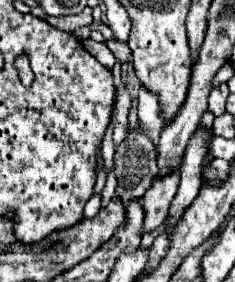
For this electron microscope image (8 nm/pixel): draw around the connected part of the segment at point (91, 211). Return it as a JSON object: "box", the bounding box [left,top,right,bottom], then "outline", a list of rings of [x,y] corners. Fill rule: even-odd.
{"box":[83,194,101,219],"outline":[[[100,194],[92,196],[84,207],[83,217],[91,219],[96,216],[101,210],[101,196]]]}

